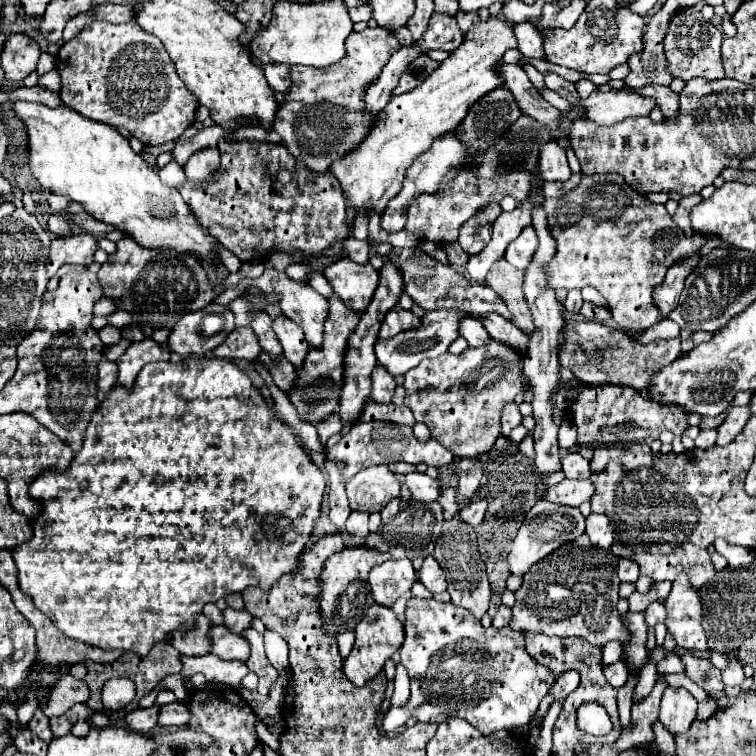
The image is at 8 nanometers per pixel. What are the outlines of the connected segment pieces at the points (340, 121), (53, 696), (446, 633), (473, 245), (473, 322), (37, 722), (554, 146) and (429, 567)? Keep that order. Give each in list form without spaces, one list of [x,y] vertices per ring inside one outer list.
[[[368,27],[350,33],[346,39],[346,57],[330,65],[330,69],[290,67],[292,85],[284,91],[284,101],[278,103],[272,129],[282,137],[282,145],[296,161],[302,161],[316,173],[326,173],[336,159],[346,157],[346,153],[356,149],[368,137],[378,115],[366,113],[366,89],[378,79],[390,55],[400,47],[400,41],[388,29]]]
[[[66,675],[64,679],[56,681],[54,687],[50,687],[48,699],[46,699],[46,705],[42,705],[42,711],[48,717],[62,715],[72,705],[86,703],[86,697],[88,697],[86,683],[80,679],[74,679],[72,675]]]
[[[408,599],[406,621],[404,621],[404,645],[400,647],[402,665],[410,677],[410,697],[402,707],[390,707],[384,713],[382,729],[392,731],[400,725],[406,725],[408,719],[418,723],[442,723],[450,717],[466,719],[480,733],[492,733],[496,729],[510,729],[514,725],[530,723],[532,715],[538,711],[540,701],[548,695],[554,685],[554,675],[538,665],[522,645],[522,633],[512,629],[484,629],[480,621],[466,613],[466,609],[452,603],[438,603],[434,599]]]
[[[498,203],[496,205],[488,205],[482,211],[478,211],[474,217],[470,217],[466,221],[466,225],[460,227],[458,243],[462,245],[462,249],[468,255],[480,253],[488,245],[490,235],[492,235],[492,223],[498,217],[498,213],[502,213]]]
[[[462,317],[458,331],[460,331],[460,337],[468,341],[470,347],[486,345],[486,341],[490,341],[490,335],[486,333],[484,325],[476,317]]]
[[[36,709],[34,711],[34,717],[30,719],[30,723],[28,723],[28,727],[42,739],[42,741],[46,741],[46,743],[50,743],[52,741],[52,731],[50,731],[50,723],[48,723],[48,717],[40,711],[40,709]]]
[[[550,143],[542,147],[538,169],[544,181],[566,181],[572,175],[568,161],[566,161],[566,151],[558,143]]]
[[[426,557],[422,569],[418,571],[418,579],[420,579],[420,583],[422,583],[432,595],[446,591],[444,573],[442,573],[442,569],[440,569],[440,565],[436,563],[434,557]]]

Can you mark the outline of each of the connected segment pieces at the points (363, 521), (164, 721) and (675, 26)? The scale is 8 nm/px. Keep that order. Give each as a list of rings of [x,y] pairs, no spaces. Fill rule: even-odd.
[[[352,511],[346,521],[346,531],[356,537],[366,537],[368,535],[368,515],[362,511]]]
[[[174,701],[174,703],[160,707],[158,725],[160,727],[180,727],[180,725],[186,725],[188,719],[190,719],[190,711],[186,709],[186,705]]]
[[[686,7],[680,9],[668,25],[666,37],[664,37],[664,53],[668,59],[668,69],[674,77],[680,77],[684,81],[690,81],[694,77],[704,79],[722,79],[724,67],[722,67],[722,33],[704,17],[694,17],[694,9]]]

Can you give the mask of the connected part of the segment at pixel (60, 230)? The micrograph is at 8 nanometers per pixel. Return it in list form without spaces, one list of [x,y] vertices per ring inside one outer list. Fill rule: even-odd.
[[[50,215],[48,217],[48,229],[56,235],[70,235],[70,225],[62,215]]]

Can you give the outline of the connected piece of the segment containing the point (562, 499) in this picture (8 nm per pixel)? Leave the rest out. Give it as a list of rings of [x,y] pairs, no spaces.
[[[564,479],[558,485],[548,487],[544,499],[558,503],[558,505],[570,505],[570,507],[578,507],[580,503],[588,501],[594,495],[594,485],[584,479]]]

